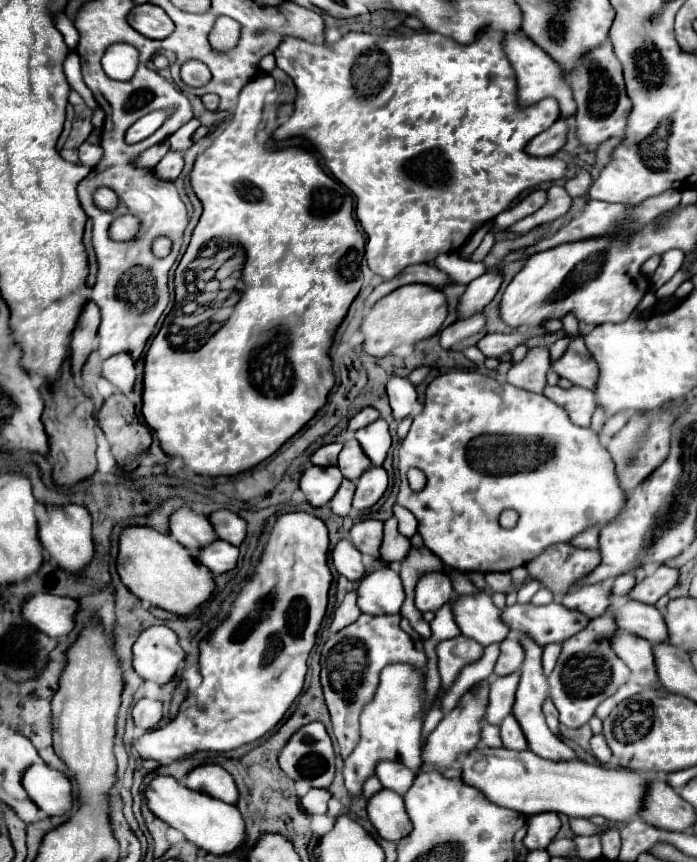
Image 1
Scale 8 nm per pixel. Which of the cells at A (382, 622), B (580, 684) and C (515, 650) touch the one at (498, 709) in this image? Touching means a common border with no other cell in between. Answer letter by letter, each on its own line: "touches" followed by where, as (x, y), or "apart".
A: apart
B: apart
C: touches (506, 675)

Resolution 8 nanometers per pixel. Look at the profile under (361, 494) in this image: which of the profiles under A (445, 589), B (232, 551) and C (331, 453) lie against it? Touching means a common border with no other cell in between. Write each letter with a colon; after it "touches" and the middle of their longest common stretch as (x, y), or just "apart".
A: apart
B: apart
C: apart

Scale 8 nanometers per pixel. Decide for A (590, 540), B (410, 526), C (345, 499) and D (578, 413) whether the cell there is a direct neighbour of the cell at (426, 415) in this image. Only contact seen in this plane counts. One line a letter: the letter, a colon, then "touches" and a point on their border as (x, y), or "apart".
A: touches (584, 530)
B: touches (412, 513)
C: apart
D: touches (565, 411)

